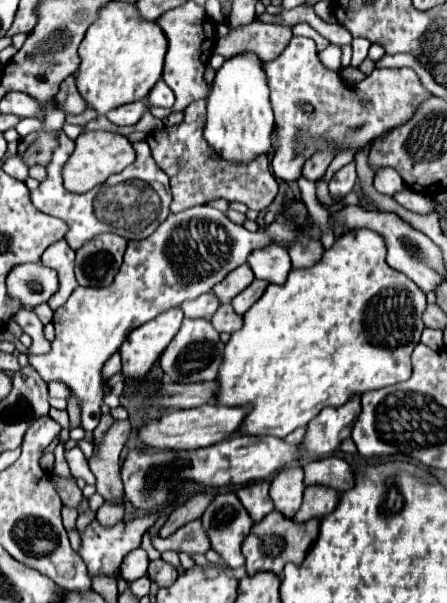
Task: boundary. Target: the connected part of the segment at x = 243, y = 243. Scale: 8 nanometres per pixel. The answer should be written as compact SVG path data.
M197 206L169 218L145 240L129 242L125 262L111 286L83 288L77 286L69 300L53 312L55 332L51 352L45 356L29 356L31 366L43 380L59 380L79 402L81 428L93 432L99 424L103 402L103 364L119 350L131 330L153 320L155 316L177 308L185 300L195 300L221 282L231 270L243 266L253 250L277 244L289 248L299 240L297 224L291 216L277 216L277 220L261 232L249 232L233 224L223 212Z

